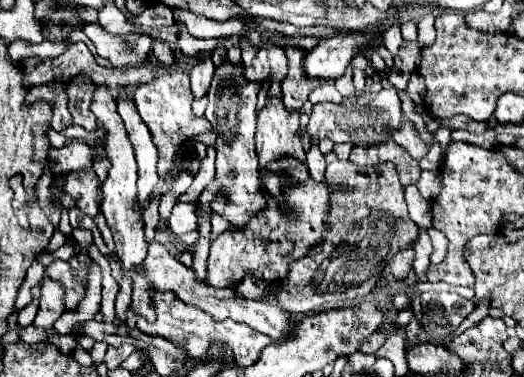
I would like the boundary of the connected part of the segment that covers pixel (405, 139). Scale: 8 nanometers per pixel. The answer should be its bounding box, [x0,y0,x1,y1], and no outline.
[390,118,428,160]

